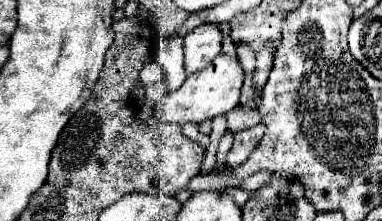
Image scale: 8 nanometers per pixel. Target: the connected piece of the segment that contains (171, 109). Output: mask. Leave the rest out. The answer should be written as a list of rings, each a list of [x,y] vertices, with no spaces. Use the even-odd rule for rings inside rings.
[[[219,54],[205,70],[189,74],[183,86],[175,92],[167,92],[167,96],[159,102],[159,106],[153,112],[153,122],[163,124],[199,124],[203,120],[213,120],[219,114],[231,112],[239,104],[239,94],[243,86],[243,68],[241,64],[225,54]]]

